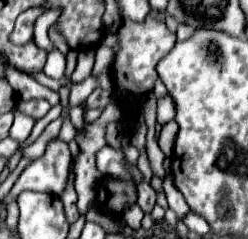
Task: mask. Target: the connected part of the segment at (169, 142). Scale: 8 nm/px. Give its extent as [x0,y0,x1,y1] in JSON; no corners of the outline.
[158,121,178,157]

